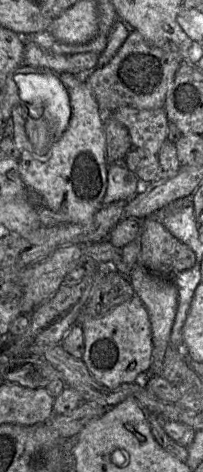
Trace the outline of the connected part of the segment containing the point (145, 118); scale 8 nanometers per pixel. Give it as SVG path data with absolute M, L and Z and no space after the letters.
M123 106L113 114L127 128L132 148L158 155L167 140L168 119L165 108L148 110Z

